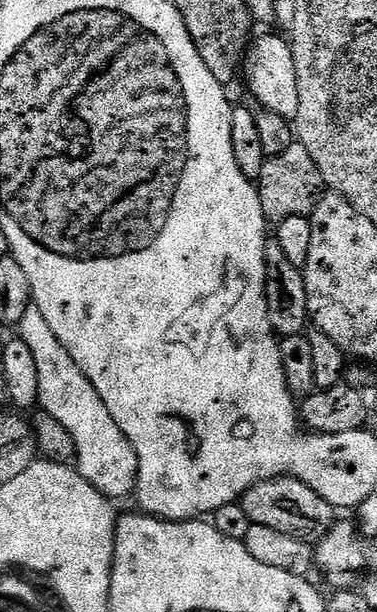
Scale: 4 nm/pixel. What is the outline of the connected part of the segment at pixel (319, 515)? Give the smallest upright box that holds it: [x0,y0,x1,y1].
[242,478,337,539]

